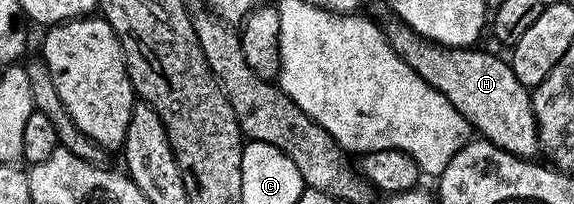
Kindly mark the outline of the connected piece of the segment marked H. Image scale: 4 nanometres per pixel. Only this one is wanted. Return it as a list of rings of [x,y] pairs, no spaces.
[[[393,16],[387,18],[387,22],[384,22],[384,33],[390,42],[390,47],[392,47],[392,49],[396,51],[396,53],[403,60],[405,60],[405,62],[408,63],[408,65],[410,65],[410,67],[414,69],[416,73],[420,75],[429,86],[436,88],[436,92],[443,94],[443,96],[454,105],[456,112],[460,112],[460,116],[464,116],[467,122],[470,123],[471,127],[473,127],[477,133],[478,130],[480,133],[482,133],[479,135],[481,135],[485,141],[496,144],[504,152],[514,154],[518,158],[533,159],[535,157],[534,153],[536,155],[539,153],[540,147],[538,144],[538,125],[536,124],[536,116],[534,115],[534,99],[532,97],[531,91],[527,88],[527,86],[520,84],[520,80],[516,80],[516,72],[512,72],[510,63],[505,57],[497,58],[496,55],[489,54],[489,52],[486,50],[478,50],[479,48],[455,48],[452,46],[440,46],[436,42],[428,42],[425,38],[421,38],[415,30],[408,28],[400,19]]]

